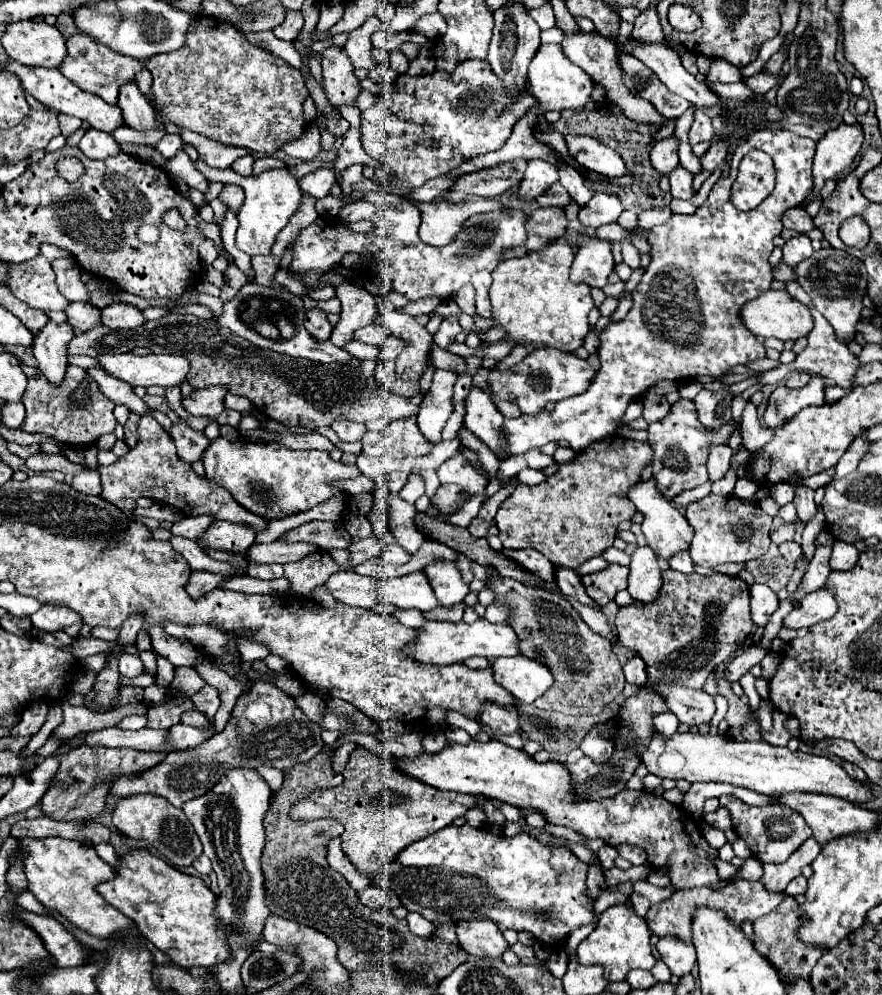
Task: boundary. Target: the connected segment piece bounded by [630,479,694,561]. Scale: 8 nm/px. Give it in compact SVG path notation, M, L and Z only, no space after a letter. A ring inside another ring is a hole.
M654 479L636 483L636 485L630 489L630 499L632 499L632 503L636 505L636 509L644 515L642 533L644 533L644 537L646 537L646 541L648 541L648 547L654 549L656 557L660 557L660 559L664 559L664 561L670 561L676 553L690 549L690 541L692 541L692 537L694 537L694 529L688 527L688 519L686 519L670 501L666 501L666 499L660 497L660 493L656 491Z

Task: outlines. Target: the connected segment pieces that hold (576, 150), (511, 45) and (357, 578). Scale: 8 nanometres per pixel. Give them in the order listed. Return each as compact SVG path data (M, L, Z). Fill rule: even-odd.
M566 135L564 139L568 143L570 155L586 169L598 171L608 177L620 177L626 173L626 165L622 157L616 155L616 151L612 151L610 147L604 147L602 143L598 143L596 139L572 137L572 135Z
M506 1L506 5L496 9L494 23L496 25L492 31L492 43L490 43L486 61L496 71L496 75L500 75L500 79L504 79L504 83L508 83L510 89L522 89L524 81L526 81L528 65L540 47L540 27L528 15L528 9L516 1Z
M340 571L326 581L326 587L336 601L348 603L352 607L370 609L380 603L376 577L362 577L354 571Z

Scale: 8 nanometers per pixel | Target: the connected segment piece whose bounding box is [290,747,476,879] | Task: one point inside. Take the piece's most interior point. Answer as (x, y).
(379, 821)

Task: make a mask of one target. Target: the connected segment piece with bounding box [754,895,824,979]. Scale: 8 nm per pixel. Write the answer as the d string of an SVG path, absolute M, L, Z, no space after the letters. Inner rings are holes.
M786 895L786 899L774 911L770 911L768 915L754 921L754 933L756 933L754 947L766 959L770 959L780 971L784 971L784 975L792 975L792 977L804 975L804 979L808 979L812 967L816 965L816 961L822 957L824 951L812 951L796 939L796 927L800 927L802 921L804 921L804 913L800 911L796 899Z

